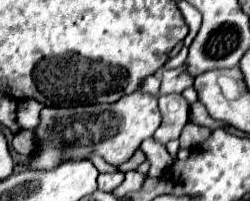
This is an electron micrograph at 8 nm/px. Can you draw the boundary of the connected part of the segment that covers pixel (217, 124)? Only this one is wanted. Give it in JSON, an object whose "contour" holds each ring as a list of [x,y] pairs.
{"contour":[[[200,101],[190,106],[189,120],[197,125],[206,126],[212,130],[229,126],[227,122],[217,121],[211,118],[205,106]]]}

